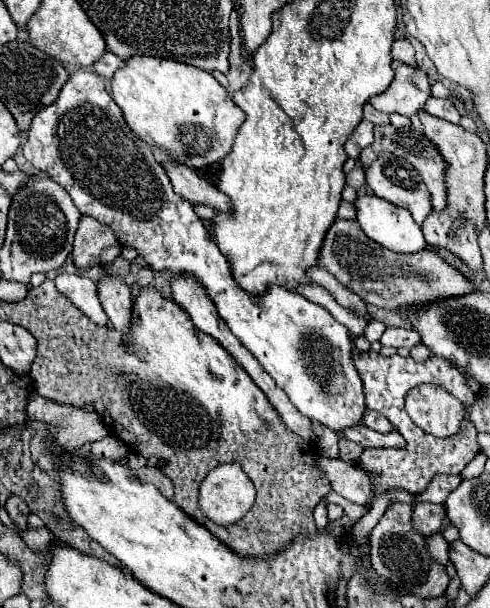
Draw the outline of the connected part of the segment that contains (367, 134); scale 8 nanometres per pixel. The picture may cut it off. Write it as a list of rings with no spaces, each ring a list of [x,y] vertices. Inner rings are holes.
[[[363,119],[363,121],[355,127],[355,131],[351,133],[351,137],[349,137],[347,143],[345,143],[345,153],[347,153],[349,157],[357,159],[359,153],[361,153],[361,149],[365,149],[365,147],[371,145],[371,141],[373,141],[373,127],[375,127],[375,125],[373,125],[371,121],[367,121],[367,119]]]

